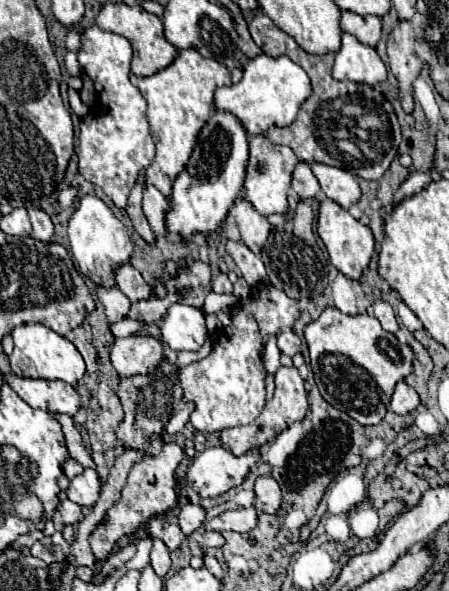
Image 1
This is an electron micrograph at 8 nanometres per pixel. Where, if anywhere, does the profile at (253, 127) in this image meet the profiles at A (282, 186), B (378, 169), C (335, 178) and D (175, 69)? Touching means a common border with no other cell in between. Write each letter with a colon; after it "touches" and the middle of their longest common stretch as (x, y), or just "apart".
A: touches (256, 134)
B: touches (310, 86)
C: apart
D: touches (213, 94)

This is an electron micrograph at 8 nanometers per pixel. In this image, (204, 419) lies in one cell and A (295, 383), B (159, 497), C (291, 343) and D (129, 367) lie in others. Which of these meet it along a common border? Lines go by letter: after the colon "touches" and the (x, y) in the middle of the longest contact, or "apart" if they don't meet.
A: touches (245, 424)
B: apart
C: touches (282, 329)
D: apart

